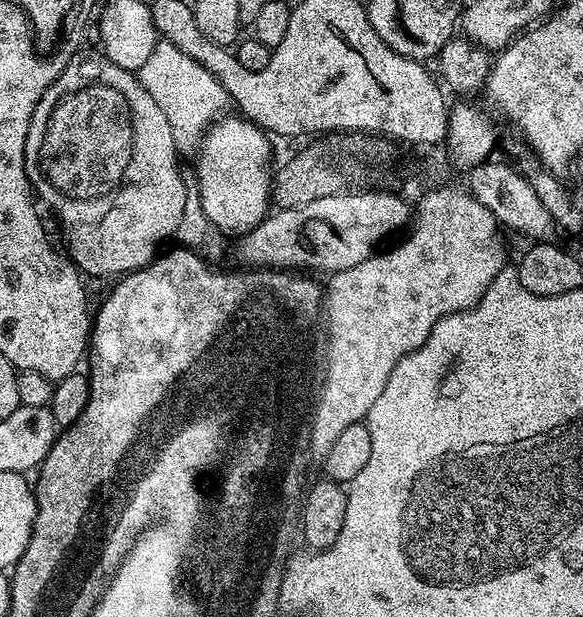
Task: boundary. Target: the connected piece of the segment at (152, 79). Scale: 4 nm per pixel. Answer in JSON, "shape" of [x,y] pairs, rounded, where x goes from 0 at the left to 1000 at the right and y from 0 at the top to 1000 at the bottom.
{"shape":[[[274,65],[269,66],[264,84],[250,104],[237,115],[244,143],[264,156],[271,175],[285,186],[292,201],[292,216],[298,220],[298,240],[310,253],[334,251],[341,245],[343,232],[360,206],[393,177],[395,160],[388,143],[340,104],[340,97],[326,97],[319,84],[302,78],[298,71]]]}

